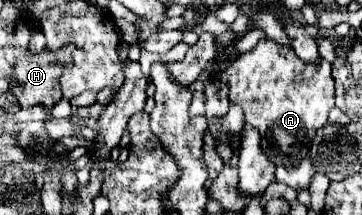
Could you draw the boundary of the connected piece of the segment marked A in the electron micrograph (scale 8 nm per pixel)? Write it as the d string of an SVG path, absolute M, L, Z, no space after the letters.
M271 38L259 40L253 50L241 54L229 70L221 72L219 82L229 88L229 102L245 110L245 122L261 132L265 154L285 168L301 164L307 156L307 142L303 140L313 140L317 128L327 124L329 110L335 106L331 64L309 66L293 50Z

